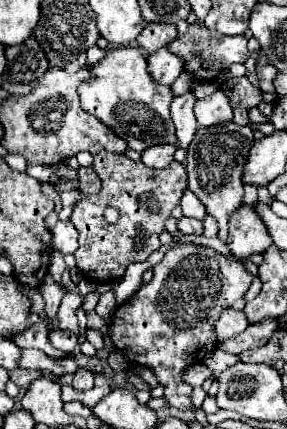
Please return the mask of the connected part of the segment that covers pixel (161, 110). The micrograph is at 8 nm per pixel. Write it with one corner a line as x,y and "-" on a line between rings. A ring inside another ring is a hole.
137,47
109,49
107,55
103,57
103,61
93,65
91,77
79,85
79,101
81,101
83,111
87,111
87,113
95,115
99,121
103,121
103,125
107,125
117,137
125,139
127,145
137,153
143,153
143,149
159,145
159,143
177,143
175,125
169,117
171,99
173,99
171,89
155,83
151,79
151,75
147,73
147,59
141,55
141,49
137,49

